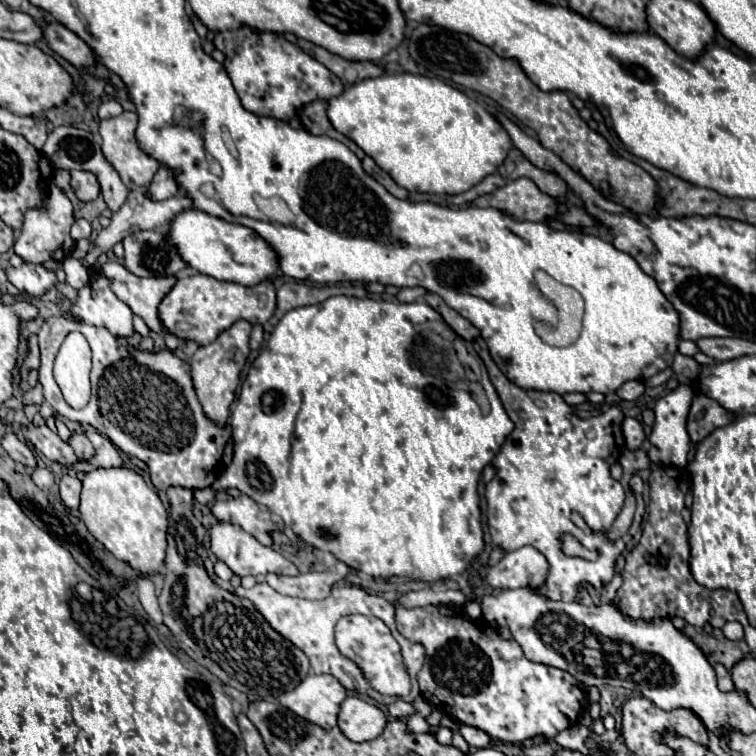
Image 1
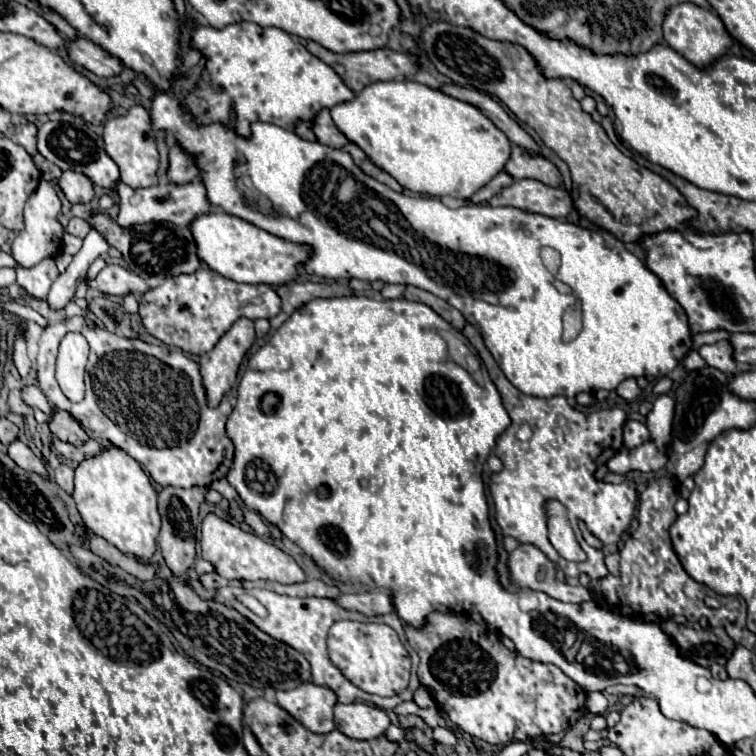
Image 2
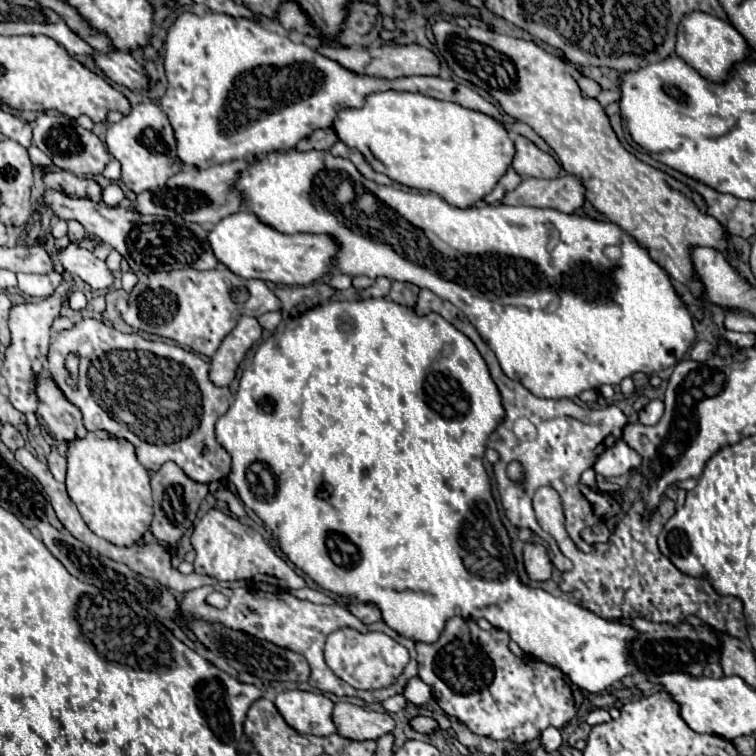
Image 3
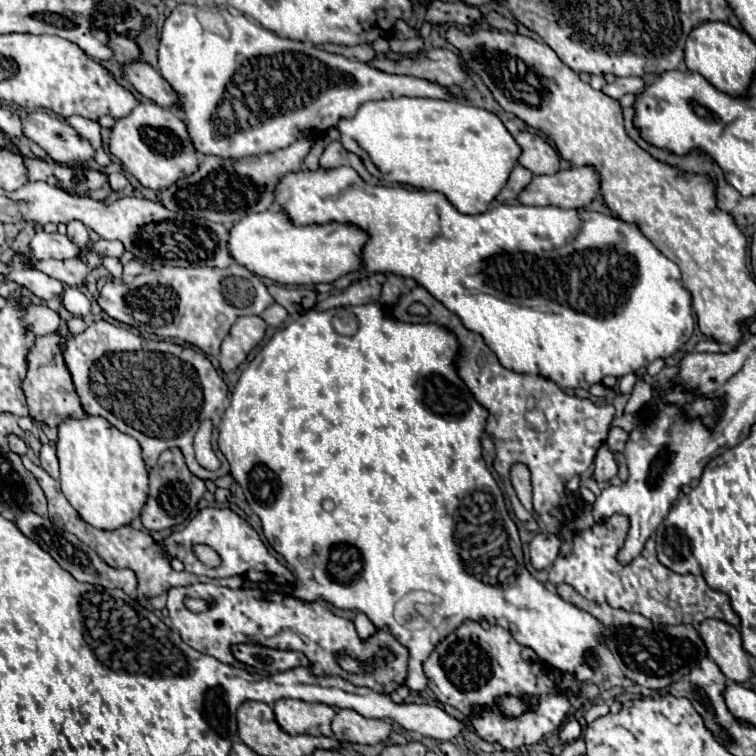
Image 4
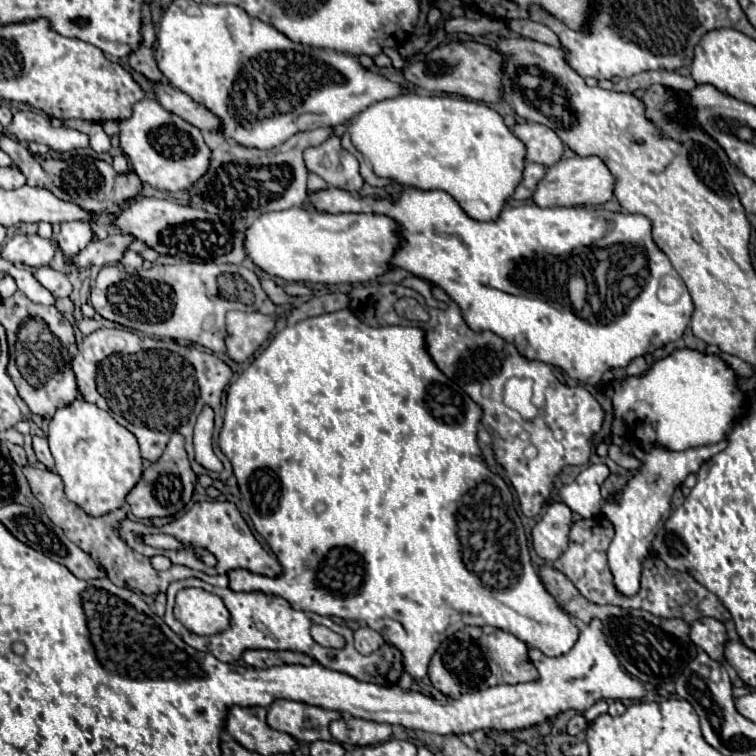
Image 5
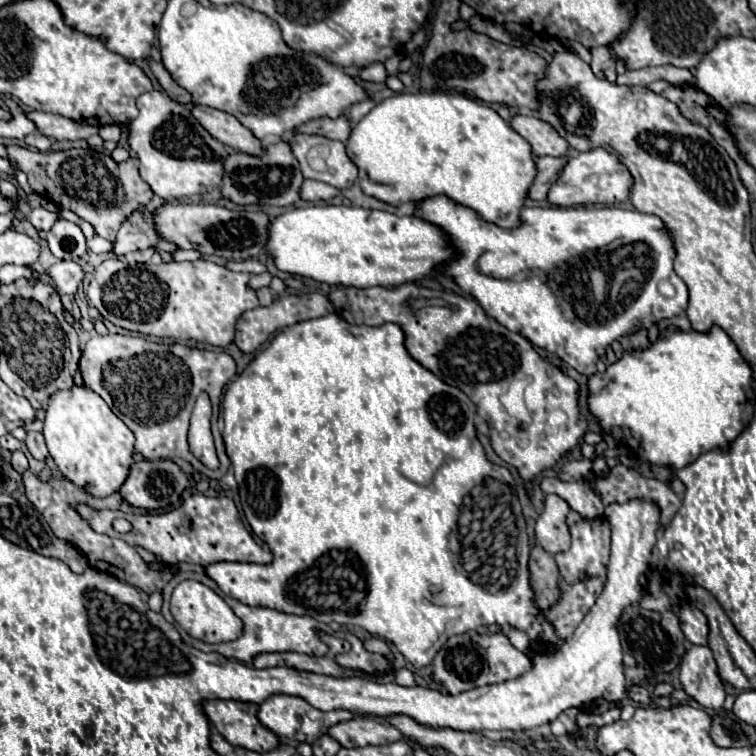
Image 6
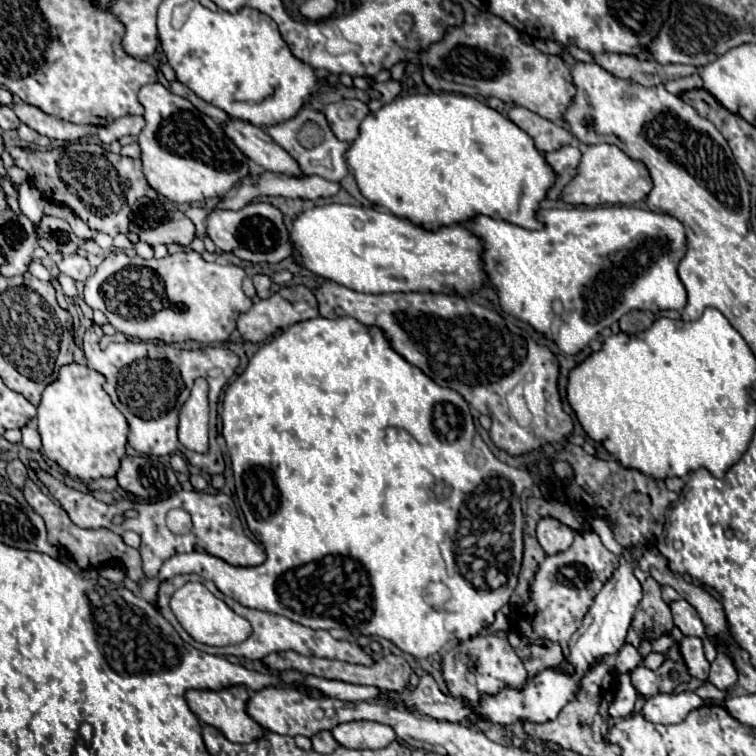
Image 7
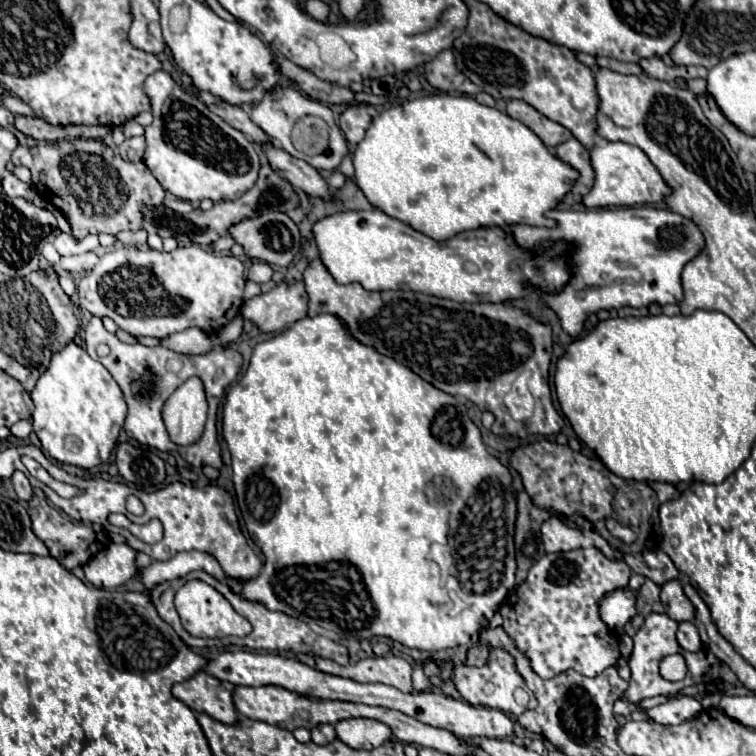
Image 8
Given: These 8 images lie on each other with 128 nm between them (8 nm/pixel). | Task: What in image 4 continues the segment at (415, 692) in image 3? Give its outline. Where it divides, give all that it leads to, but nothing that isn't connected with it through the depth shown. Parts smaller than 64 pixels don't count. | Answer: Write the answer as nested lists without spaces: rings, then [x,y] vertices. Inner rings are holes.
[[[380,304],[350,306],[350,312],[356,314],[356,318],[358,318],[358,330],[352,336],[342,336],[332,328],[334,310],[326,310],[326,312],[310,310],[296,320],[289,319],[285,322],[280,330],[270,338],[270,342],[256,354],[256,358],[248,364],[248,368],[240,374],[240,380],[232,392],[232,398],[230,398],[230,406],[224,412],[222,424],[220,424],[218,448],[230,462],[232,478],[242,486],[246,502],[258,514],[258,518],[262,522],[264,536],[270,542],[270,546],[278,554],[284,556],[284,560],[290,564],[290,568],[294,568],[298,586],[292,590],[292,596],[296,596],[298,600],[304,600],[304,602],[324,600],[340,610],[358,610],[358,612],[364,612],[378,630],[388,628],[392,632],[392,636],[396,636],[396,640],[400,640],[400,644],[404,644],[410,652],[406,686],[416,692],[422,692],[428,684],[428,678],[422,672],[422,662],[430,656],[434,646],[440,640],[444,640],[452,630],[456,630],[464,620],[486,620],[488,624],[498,624],[498,626],[506,628],[518,644],[532,648],[548,668],[558,670],[558,672],[572,672],[572,674],[576,674],[576,678],[580,682],[592,680],[594,670],[586,664],[584,652],[588,648],[596,648],[600,642],[604,642],[602,624],[588,612],[576,608],[574,604],[564,602],[556,592],[548,590],[542,582],[538,582],[526,570],[518,528],[516,528],[514,520],[510,518],[506,504],[504,504],[504,496],[502,496],[496,480],[492,482],[492,474],[488,472],[486,462],[482,458],[480,436],[482,436],[482,430],[484,430],[484,424],[488,418],[488,410],[482,408],[480,404],[476,404],[474,396],[468,392],[468,388],[458,378],[456,368],[454,368],[454,358],[458,352],[456,338],[446,328],[436,326],[436,324],[406,324],[406,322],[390,320],[390,318],[386,318]],[[324,500],[334,502],[334,508],[330,512],[322,508]],[[414,590],[430,592],[432,596],[438,598],[438,602],[430,602],[430,604],[416,602],[414,604],[414,614],[428,616],[428,620],[430,620],[430,622],[422,624],[420,630],[410,630],[394,620],[396,602]]]

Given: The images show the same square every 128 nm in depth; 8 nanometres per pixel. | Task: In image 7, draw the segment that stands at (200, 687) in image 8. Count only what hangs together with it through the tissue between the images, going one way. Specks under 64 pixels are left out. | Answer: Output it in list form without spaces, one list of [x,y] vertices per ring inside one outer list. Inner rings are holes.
[[[228,686],[222,690],[188,690],[184,692],[184,698],[186,702],[190,700],[190,710],[198,716],[198,720],[218,728],[230,742],[246,744],[264,734],[262,726],[246,714],[246,700],[250,698],[250,692],[244,686]]]

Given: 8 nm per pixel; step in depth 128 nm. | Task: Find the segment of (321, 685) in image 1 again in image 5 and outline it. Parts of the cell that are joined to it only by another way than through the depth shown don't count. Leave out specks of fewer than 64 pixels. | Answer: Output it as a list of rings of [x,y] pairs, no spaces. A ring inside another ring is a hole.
[[[274,700],[268,708],[268,726],[286,732],[298,742],[316,742],[330,740],[328,726],[332,720],[338,720],[340,714],[332,710],[324,710],[318,706],[310,706],[294,700]]]

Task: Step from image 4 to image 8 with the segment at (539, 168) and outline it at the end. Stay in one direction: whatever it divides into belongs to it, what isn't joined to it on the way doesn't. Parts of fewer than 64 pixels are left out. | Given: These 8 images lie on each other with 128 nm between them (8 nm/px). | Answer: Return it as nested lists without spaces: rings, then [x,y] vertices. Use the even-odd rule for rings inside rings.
[[[508,100],[506,114],[524,122],[532,132],[536,132],[540,136],[540,140],[550,150],[572,138],[572,132],[568,132],[568,128],[564,128],[562,124],[546,118],[544,114],[540,114],[536,108],[532,108],[530,104],[526,104],[522,100]]]

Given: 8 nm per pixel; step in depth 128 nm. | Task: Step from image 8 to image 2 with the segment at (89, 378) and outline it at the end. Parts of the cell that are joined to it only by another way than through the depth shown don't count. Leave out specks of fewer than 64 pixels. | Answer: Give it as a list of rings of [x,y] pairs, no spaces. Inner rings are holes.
[[[108,444],[108,446],[102,446],[100,454],[92,456],[88,460],[82,460],[74,470],[72,498],[76,502],[76,508],[82,516],[84,526],[90,528],[94,534],[102,536],[104,540],[108,540],[112,546],[116,546],[124,554],[132,554],[140,560],[148,560],[154,554],[156,536],[160,532],[160,514],[156,508],[156,490],[152,488],[152,482],[146,476],[146,472],[140,468],[140,464],[136,460],[132,460],[132,456],[128,456],[122,448]]]

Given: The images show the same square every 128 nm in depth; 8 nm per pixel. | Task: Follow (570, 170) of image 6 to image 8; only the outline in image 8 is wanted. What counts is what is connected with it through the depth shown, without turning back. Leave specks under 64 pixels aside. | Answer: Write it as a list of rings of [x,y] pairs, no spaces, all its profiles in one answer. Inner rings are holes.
[[[596,138],[592,156],[592,168],[596,172],[594,186],[588,196],[584,196],[584,206],[588,208],[604,208],[604,206],[636,206],[636,204],[656,204],[662,202],[672,188],[664,182],[656,166],[648,160],[648,156],[638,148],[624,142],[607,141]]]

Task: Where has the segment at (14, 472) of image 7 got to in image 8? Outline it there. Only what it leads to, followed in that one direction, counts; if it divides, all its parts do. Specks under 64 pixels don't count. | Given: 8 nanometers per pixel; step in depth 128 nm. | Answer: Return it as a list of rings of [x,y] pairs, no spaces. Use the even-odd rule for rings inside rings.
[[[16,472],[16,474],[12,476],[12,486],[14,486],[14,490],[16,490],[16,494],[18,494],[20,500],[30,500],[32,494],[34,494],[28,478],[26,478],[22,472]]]

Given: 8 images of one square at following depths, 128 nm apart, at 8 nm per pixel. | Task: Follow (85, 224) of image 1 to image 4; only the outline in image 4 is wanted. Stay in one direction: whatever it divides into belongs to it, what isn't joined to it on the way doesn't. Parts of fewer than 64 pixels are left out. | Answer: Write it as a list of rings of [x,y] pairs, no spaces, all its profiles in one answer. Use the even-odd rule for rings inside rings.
[[[78,220],[68,222],[68,234],[66,234],[74,244],[80,244],[80,248],[88,246],[90,236],[88,236],[88,228],[84,224],[80,224]]]

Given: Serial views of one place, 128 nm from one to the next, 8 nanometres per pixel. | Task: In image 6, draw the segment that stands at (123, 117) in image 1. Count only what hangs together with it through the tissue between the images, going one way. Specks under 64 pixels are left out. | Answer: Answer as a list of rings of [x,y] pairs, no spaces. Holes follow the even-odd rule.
[[[150,90],[138,96],[140,116],[130,122],[128,144],[138,154],[140,176],[164,200],[178,200],[210,192],[224,176],[224,156],[228,150],[190,114],[190,110],[168,94]],[[154,142],[154,144],[152,144]]]

